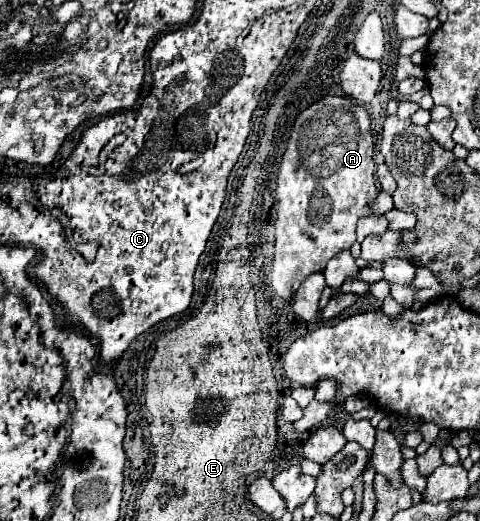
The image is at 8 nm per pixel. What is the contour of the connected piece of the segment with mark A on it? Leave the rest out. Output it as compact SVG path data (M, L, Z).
M325 94L321 100L309 104L293 122L291 138L287 142L285 154L277 168L275 178L275 258L271 270L271 286L273 290L291 300L297 286L313 272L325 270L327 262L335 252L349 248L355 236L355 224L359 216L371 214L367 204L377 196L375 170L373 162L373 138L369 130L369 112L363 104L357 104L349 96L329 96Z

